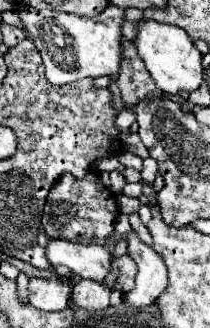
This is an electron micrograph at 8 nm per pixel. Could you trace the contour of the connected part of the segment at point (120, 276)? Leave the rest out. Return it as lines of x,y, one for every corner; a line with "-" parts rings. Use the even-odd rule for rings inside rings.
125,254
125,256
113,258
111,268
101,284
107,286
109,290
119,290
119,292
127,294
129,290
135,288
135,274
137,274
137,266
131,260
131,256

